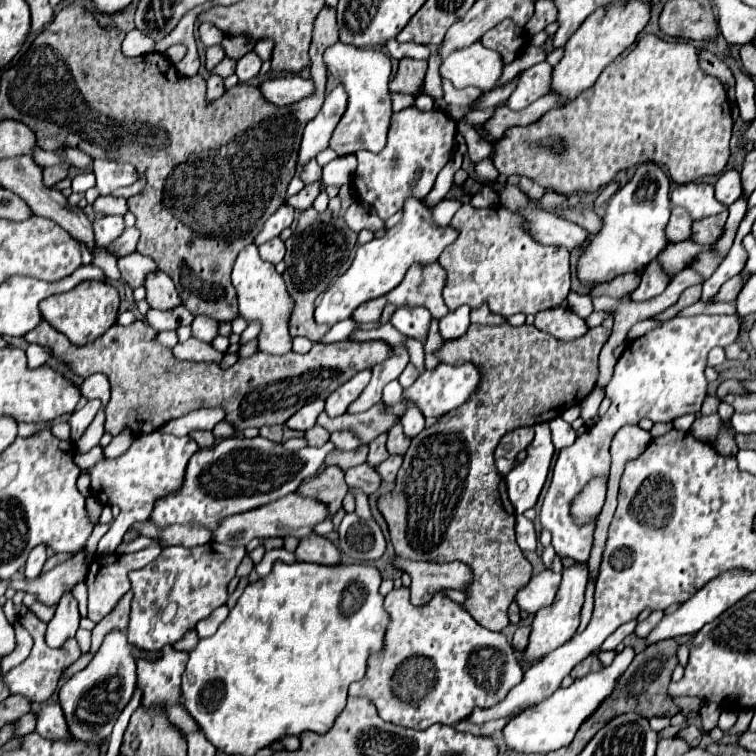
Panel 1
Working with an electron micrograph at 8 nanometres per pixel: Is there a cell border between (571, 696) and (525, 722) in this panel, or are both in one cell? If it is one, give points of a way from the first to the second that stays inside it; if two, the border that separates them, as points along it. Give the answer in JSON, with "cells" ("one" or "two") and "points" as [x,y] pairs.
{"cells":"one","points":[[549,720]]}

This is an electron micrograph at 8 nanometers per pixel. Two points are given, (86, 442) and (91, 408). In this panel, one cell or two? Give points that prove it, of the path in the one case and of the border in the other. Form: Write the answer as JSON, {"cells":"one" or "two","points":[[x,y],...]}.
{"cells":"two","points":[[75,443],[85,433],[85,430],[95,419],[95,416],[101,408]]}

